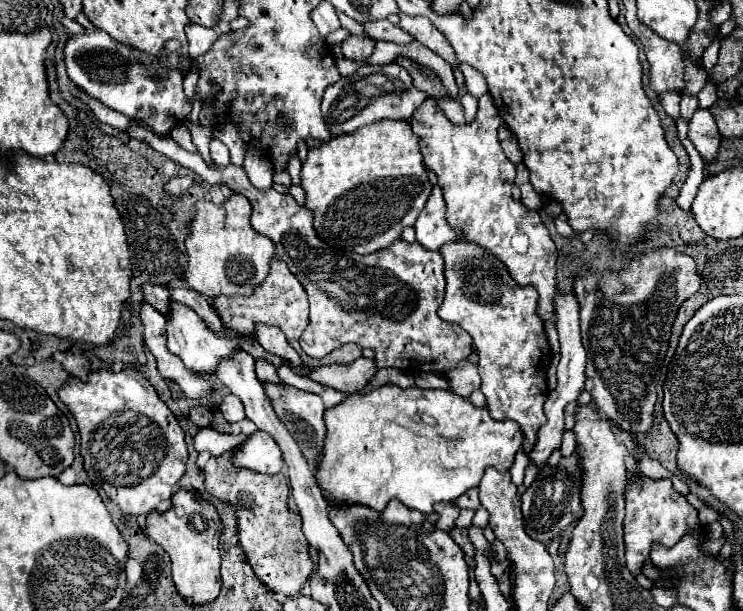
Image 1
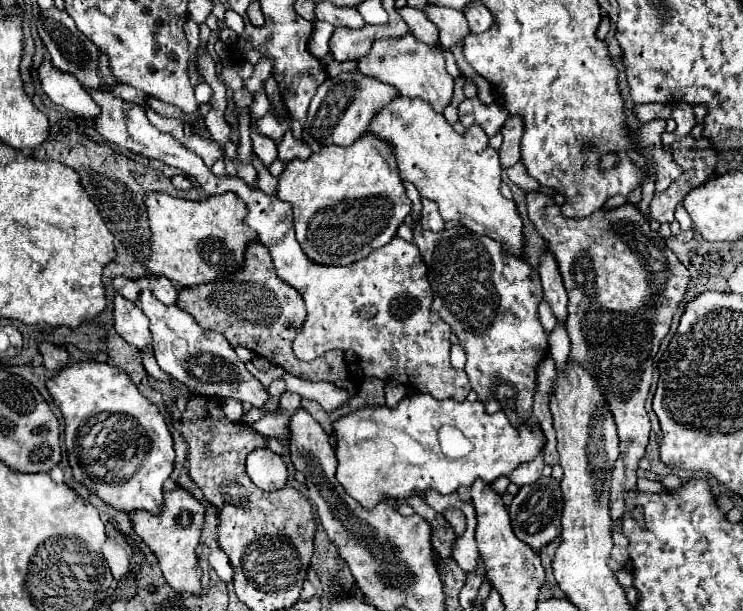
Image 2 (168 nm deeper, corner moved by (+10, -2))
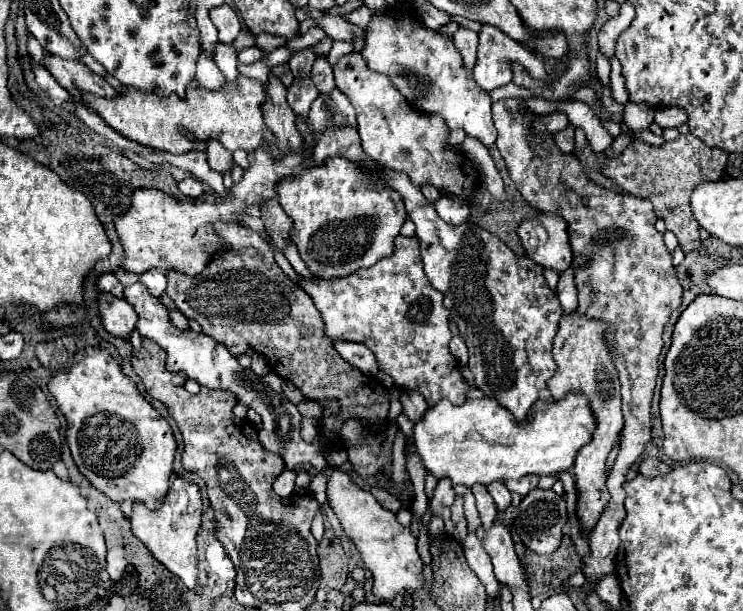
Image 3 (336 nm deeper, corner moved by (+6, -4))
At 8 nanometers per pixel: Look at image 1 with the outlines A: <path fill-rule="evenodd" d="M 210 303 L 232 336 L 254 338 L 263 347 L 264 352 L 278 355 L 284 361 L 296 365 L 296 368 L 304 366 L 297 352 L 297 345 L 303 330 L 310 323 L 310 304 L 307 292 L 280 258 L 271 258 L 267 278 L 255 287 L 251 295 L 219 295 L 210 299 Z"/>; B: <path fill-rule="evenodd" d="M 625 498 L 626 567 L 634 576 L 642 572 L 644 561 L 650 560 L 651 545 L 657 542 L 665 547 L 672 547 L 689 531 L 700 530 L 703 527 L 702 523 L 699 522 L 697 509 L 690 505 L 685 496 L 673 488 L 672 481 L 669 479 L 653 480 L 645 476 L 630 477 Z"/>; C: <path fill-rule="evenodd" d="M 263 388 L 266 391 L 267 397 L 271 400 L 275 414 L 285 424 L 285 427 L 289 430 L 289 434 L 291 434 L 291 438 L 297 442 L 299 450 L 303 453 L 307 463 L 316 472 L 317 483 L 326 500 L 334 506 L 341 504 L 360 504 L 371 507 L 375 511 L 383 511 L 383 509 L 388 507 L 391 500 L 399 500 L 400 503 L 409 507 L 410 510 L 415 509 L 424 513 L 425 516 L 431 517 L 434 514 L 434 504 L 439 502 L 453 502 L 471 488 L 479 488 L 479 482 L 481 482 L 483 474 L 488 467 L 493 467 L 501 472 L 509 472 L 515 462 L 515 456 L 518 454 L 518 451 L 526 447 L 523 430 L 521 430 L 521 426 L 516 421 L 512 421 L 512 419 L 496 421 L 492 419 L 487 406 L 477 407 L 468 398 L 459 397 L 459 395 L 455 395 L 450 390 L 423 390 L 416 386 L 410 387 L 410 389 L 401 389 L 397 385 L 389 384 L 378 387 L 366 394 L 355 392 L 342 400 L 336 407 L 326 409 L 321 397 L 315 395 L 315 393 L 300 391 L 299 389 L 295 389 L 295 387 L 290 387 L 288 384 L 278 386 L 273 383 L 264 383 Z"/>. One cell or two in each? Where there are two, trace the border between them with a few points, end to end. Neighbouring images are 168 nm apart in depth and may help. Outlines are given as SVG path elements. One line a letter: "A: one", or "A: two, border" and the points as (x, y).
A: two, border (255, 338), (254, 328), (259, 323), (273, 325), (283, 333), (288, 343), (296, 351)
B: one
C: two, border (326, 409), (323, 414), (326, 433), (322, 456), (316, 472)

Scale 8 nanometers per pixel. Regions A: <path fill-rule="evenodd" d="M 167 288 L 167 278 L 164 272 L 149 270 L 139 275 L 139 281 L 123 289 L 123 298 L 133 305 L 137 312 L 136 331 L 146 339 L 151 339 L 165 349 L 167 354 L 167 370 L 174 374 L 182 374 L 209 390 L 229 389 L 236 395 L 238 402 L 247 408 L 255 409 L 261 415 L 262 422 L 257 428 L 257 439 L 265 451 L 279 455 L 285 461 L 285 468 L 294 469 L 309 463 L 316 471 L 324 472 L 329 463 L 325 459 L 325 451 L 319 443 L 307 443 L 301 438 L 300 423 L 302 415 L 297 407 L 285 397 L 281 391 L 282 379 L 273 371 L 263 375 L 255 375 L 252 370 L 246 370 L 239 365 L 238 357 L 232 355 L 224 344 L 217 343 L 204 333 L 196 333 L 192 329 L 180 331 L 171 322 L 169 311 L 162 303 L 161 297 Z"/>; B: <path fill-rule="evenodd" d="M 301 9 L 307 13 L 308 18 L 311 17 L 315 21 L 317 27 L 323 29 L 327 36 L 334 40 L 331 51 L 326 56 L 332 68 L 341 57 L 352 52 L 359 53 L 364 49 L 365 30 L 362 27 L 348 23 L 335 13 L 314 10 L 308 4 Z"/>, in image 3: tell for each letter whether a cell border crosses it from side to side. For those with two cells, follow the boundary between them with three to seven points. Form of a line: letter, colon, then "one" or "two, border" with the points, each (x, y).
A: two, border (139, 280), (150, 294), (160, 298)
B: two, border (334, 40), (349, 41), (353, 45), (354, 51)

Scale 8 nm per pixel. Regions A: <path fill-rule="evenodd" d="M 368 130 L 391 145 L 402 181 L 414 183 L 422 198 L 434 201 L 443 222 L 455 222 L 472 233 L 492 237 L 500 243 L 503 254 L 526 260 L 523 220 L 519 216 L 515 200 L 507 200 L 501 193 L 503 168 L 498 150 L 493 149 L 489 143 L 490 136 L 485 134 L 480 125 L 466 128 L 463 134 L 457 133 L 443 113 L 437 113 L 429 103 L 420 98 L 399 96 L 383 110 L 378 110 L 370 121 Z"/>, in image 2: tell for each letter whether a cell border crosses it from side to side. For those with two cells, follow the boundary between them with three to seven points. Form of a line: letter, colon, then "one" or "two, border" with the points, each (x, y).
A: one

